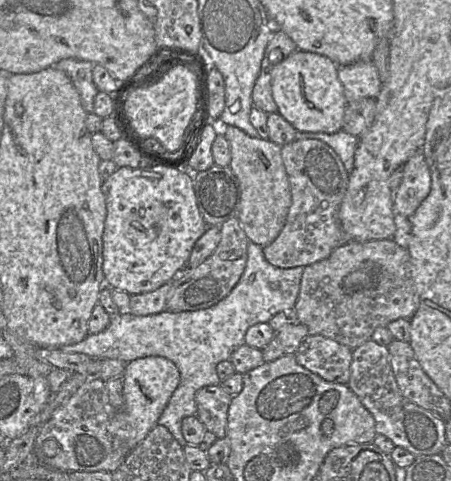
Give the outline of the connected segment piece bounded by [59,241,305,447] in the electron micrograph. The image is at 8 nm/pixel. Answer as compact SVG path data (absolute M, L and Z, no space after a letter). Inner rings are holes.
M249 241L247 262L238 283L215 305L194 311L163 311L139 316L120 311L111 317L106 329L88 334L82 341L60 347L67 353L82 353L92 358L118 359L124 363L148 356L161 356L172 361L180 372L180 382L173 392L157 423L166 427L178 443L187 445L182 434L182 421L196 415L195 393L202 387L220 385L216 366L229 360L239 346L245 344L249 327L268 323L277 313L293 309L298 299L305 267L279 268L264 257L263 247Z

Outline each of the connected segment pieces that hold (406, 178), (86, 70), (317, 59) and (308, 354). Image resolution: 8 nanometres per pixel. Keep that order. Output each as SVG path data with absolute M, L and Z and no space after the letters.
M421 151L403 166L403 178L393 195L397 214L411 217L431 190L431 173Z
M66 58L53 66L64 71L69 76L80 95L84 110L87 114L92 114L94 112L94 100L99 92L93 81L92 71L94 64L89 61Z
M299 49L273 68L271 90L277 112L296 131L332 134L342 129L346 99L337 70L328 57Z
M307 335L295 353L299 365L331 383L347 384L352 349L322 335Z

